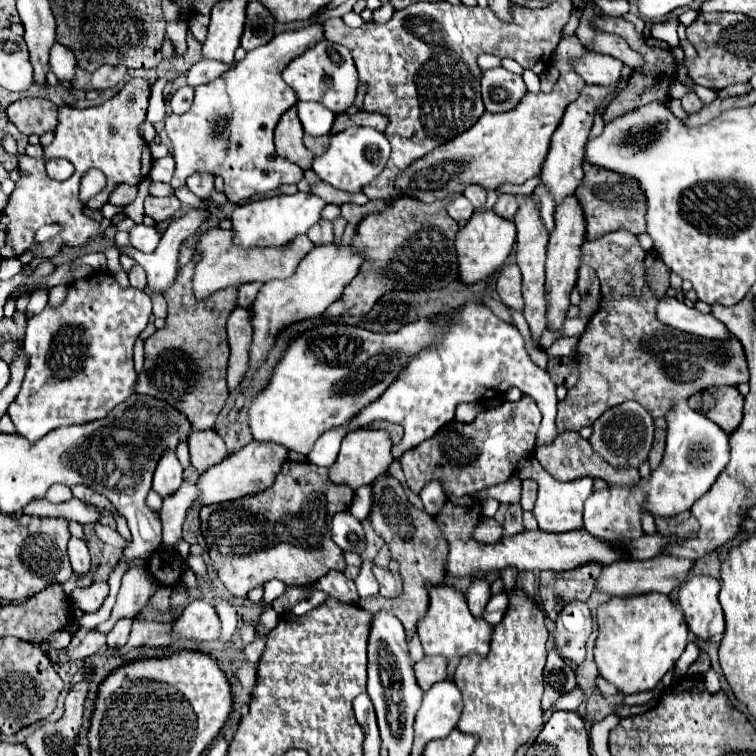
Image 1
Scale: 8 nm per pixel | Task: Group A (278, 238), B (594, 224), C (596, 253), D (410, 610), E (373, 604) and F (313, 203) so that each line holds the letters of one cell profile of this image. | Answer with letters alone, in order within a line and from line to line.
A F
B
C
D E

